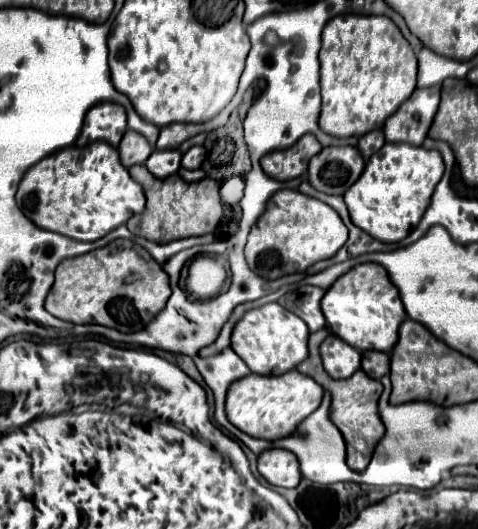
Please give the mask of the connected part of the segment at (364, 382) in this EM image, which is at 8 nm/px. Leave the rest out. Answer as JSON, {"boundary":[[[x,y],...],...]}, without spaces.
{"boundary":[[[318,330],[314,334],[310,334],[310,342],[308,342],[308,348],[310,348],[310,356],[298,364],[296,368],[302,372],[302,374],[308,374],[310,378],[314,378],[324,390],[328,390],[332,394],[332,408],[330,408],[330,418],[332,422],[338,426],[338,430],[342,432],[344,436],[344,442],[346,442],[346,462],[352,470],[356,472],[362,472],[370,458],[372,458],[372,452],[374,452],[374,446],[378,444],[378,440],[384,436],[384,422],[378,414],[378,398],[382,394],[382,384],[380,380],[372,380],[366,372],[358,370],[356,374],[352,374],[348,380],[334,380],[330,378],[324,368],[322,368],[322,362],[320,362],[320,354],[318,354],[318,346],[320,342],[324,340],[324,330]]]}

